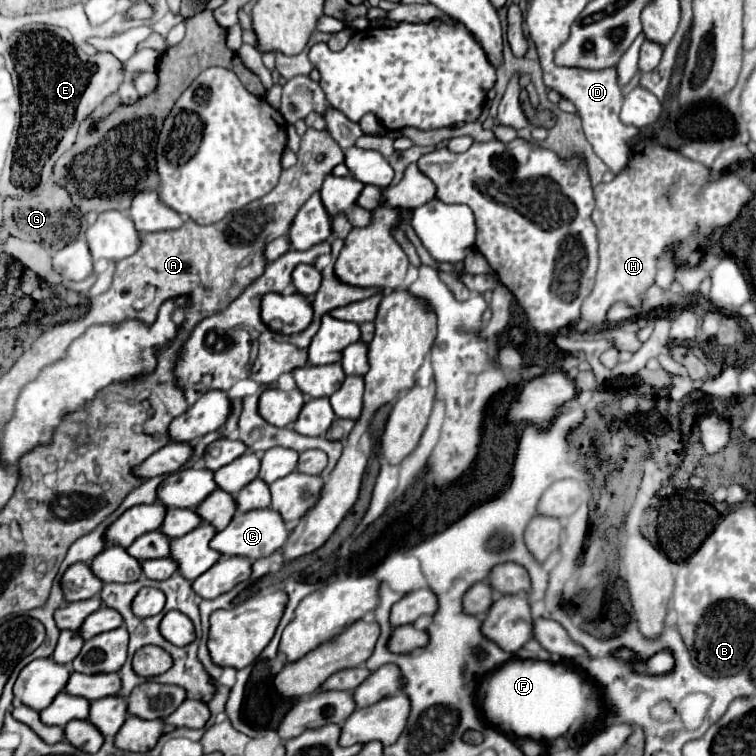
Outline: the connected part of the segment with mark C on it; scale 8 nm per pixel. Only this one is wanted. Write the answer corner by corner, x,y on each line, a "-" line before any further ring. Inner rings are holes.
255,509
251,513
237,511
235,517
231,519
231,523
223,531
215,533
215,537
211,539
211,549
219,551
225,557
239,555
239,557
249,557
249,559
261,559
261,557
267,557
273,551
281,549
287,541
287,535
289,535
289,531
285,529
283,519
279,517
279,513
275,513
271,509

